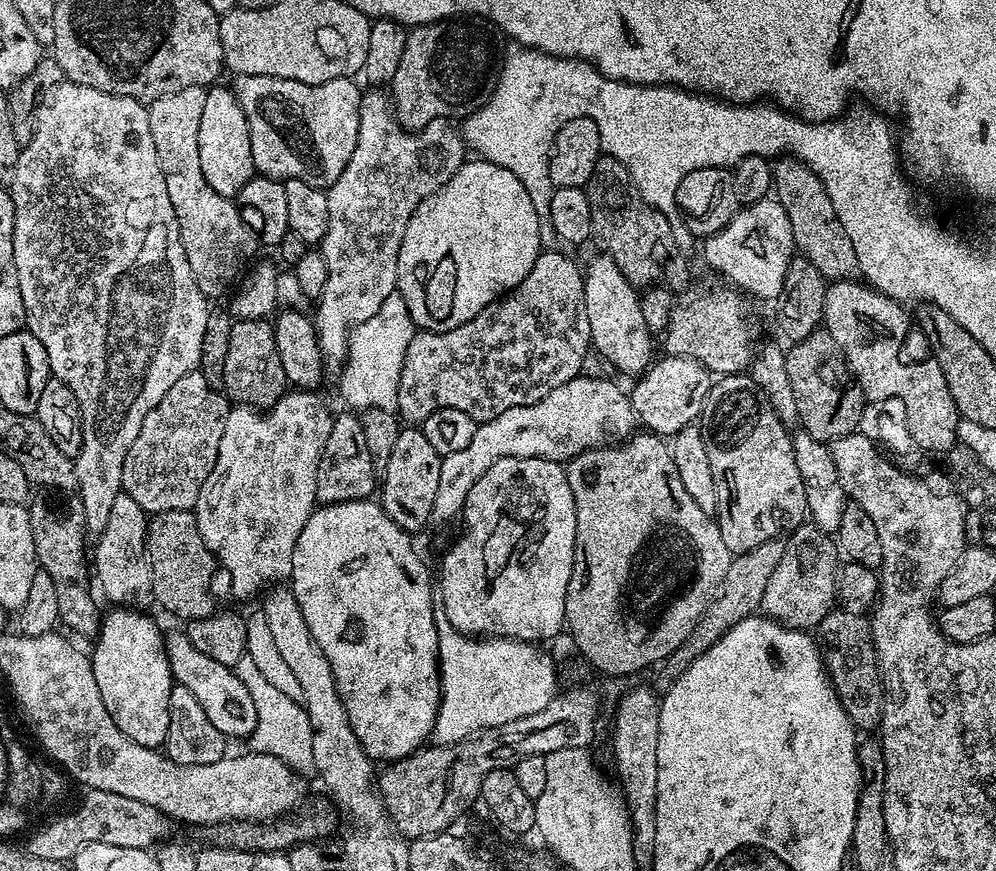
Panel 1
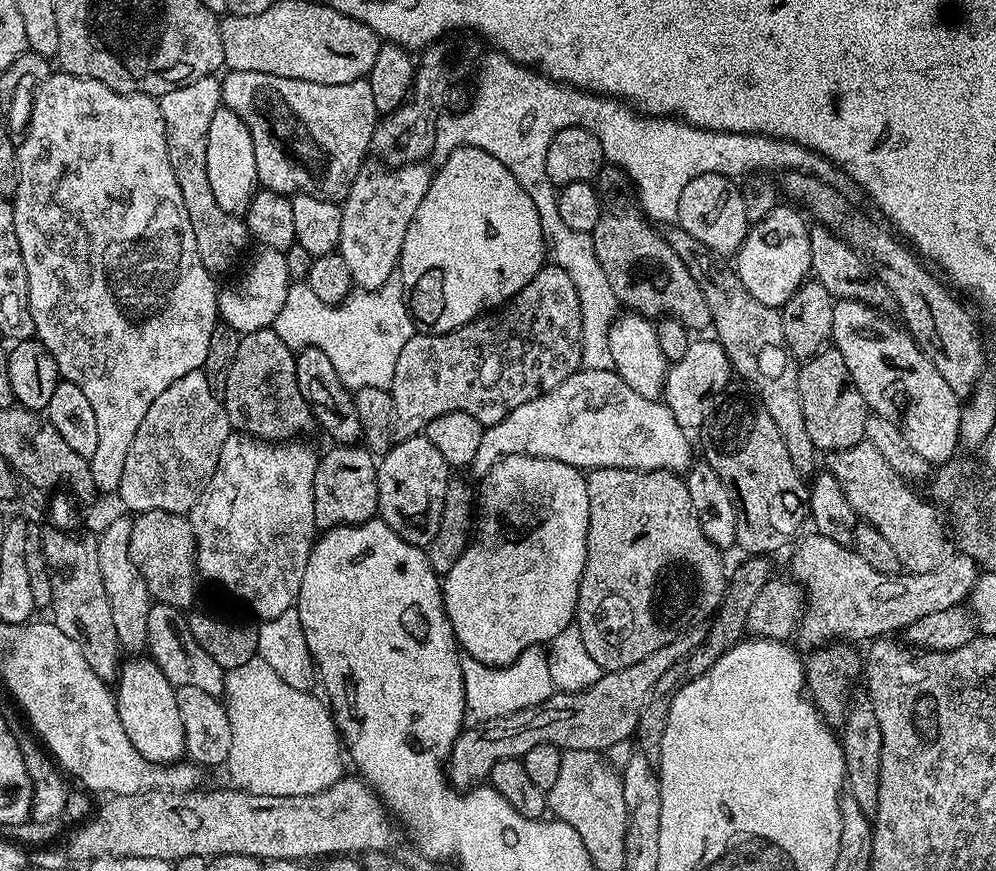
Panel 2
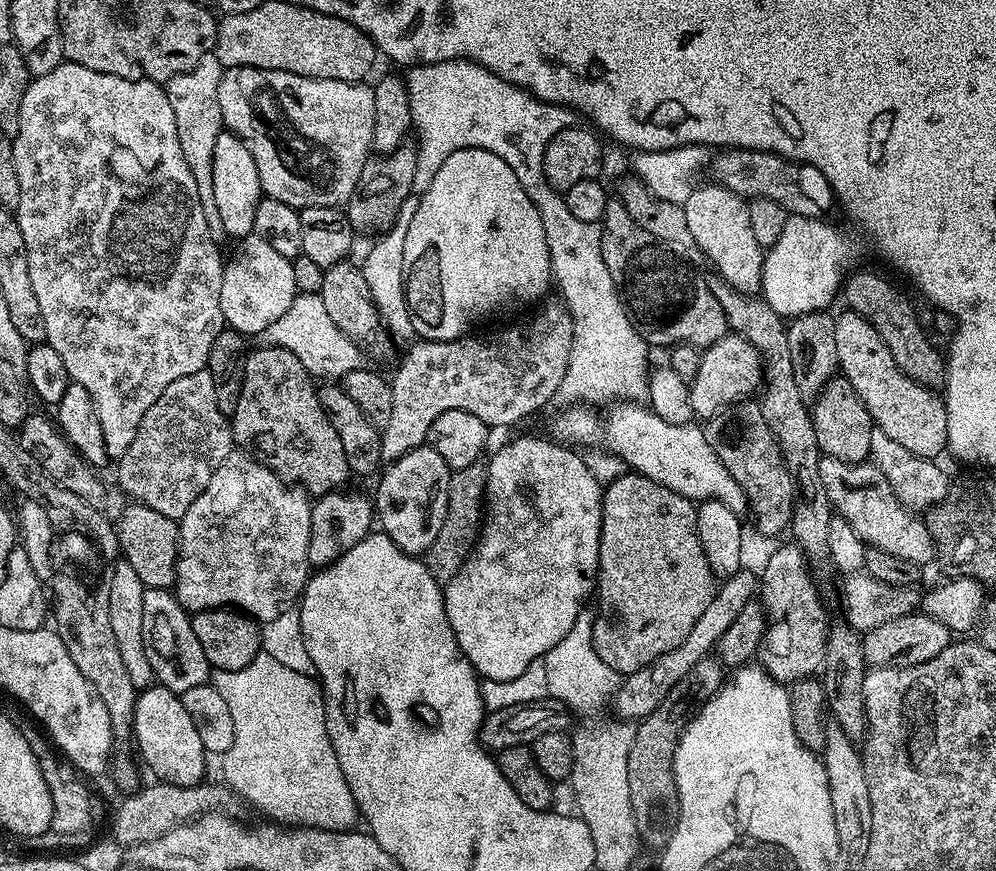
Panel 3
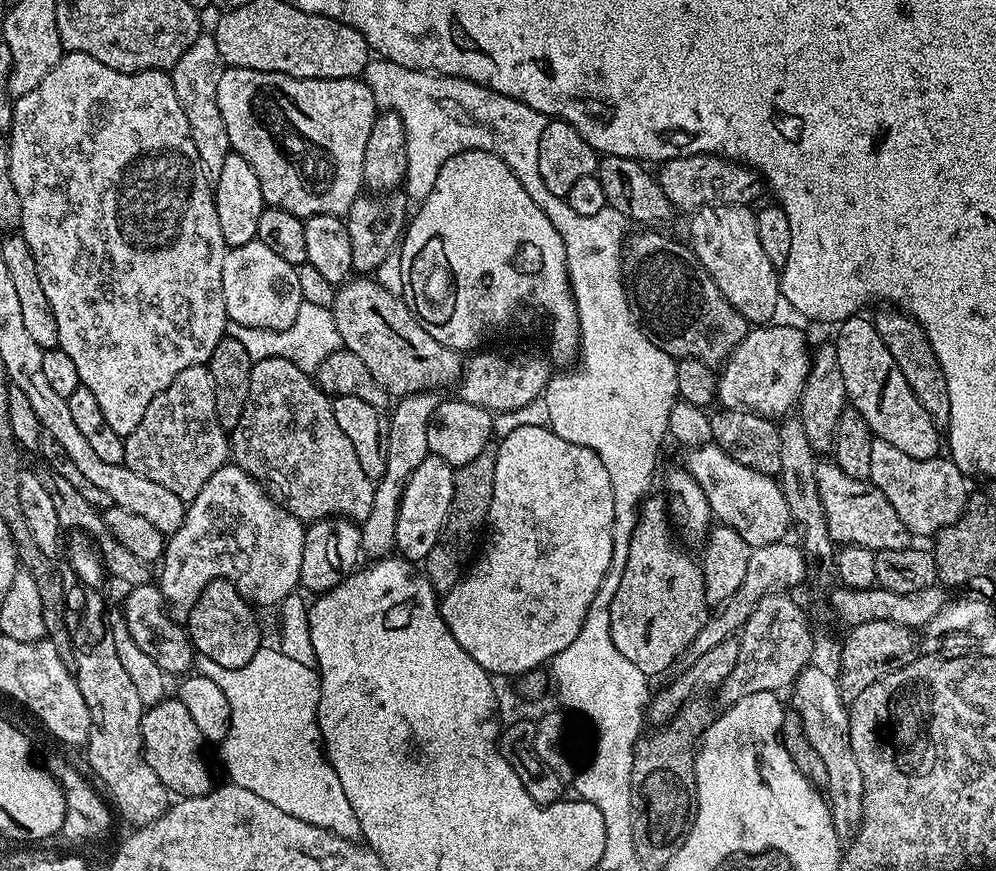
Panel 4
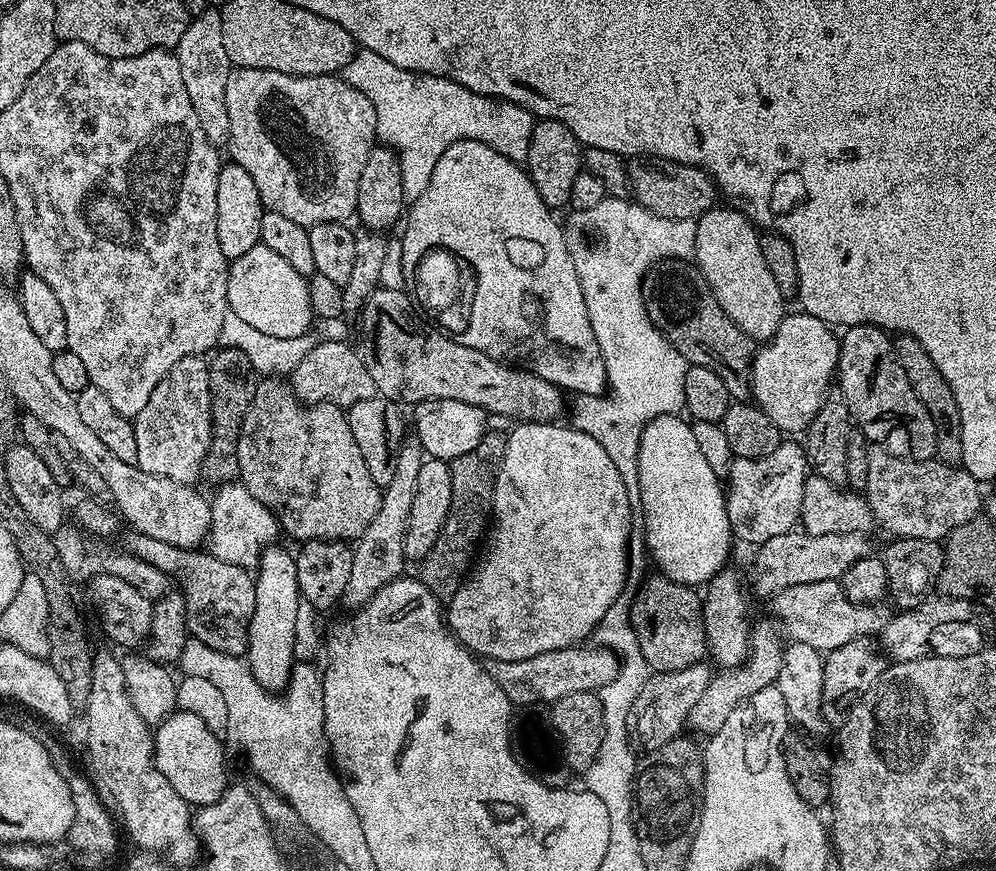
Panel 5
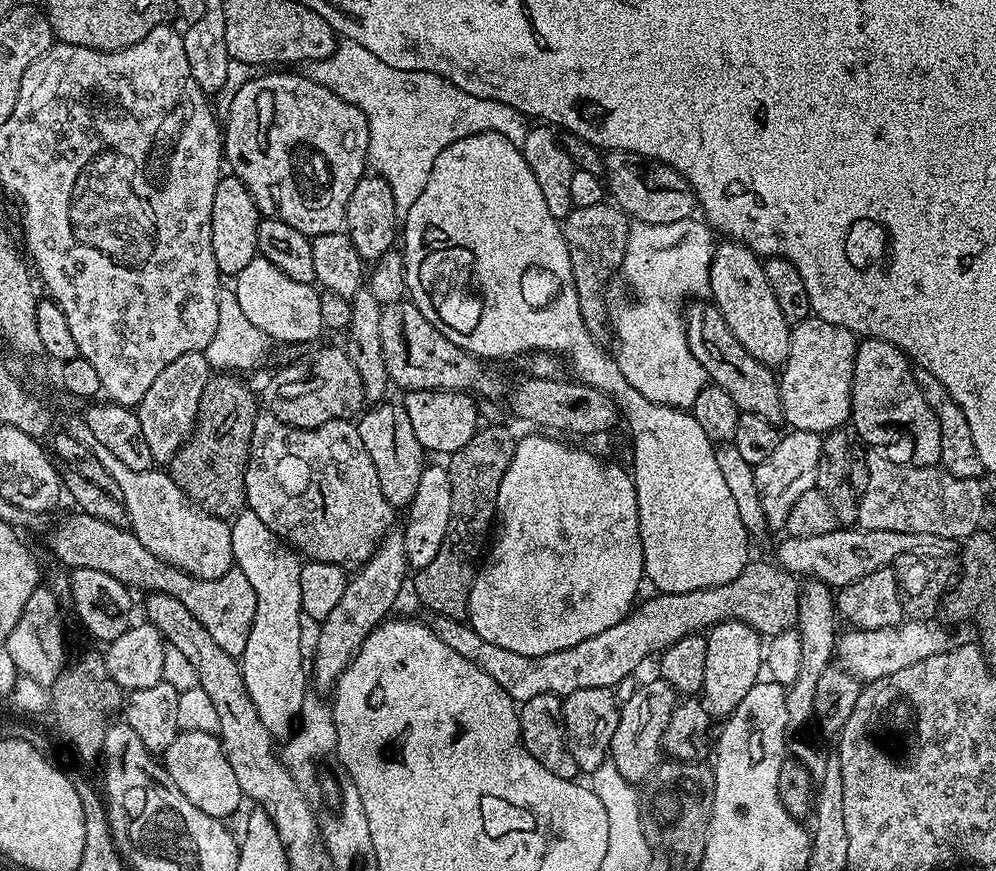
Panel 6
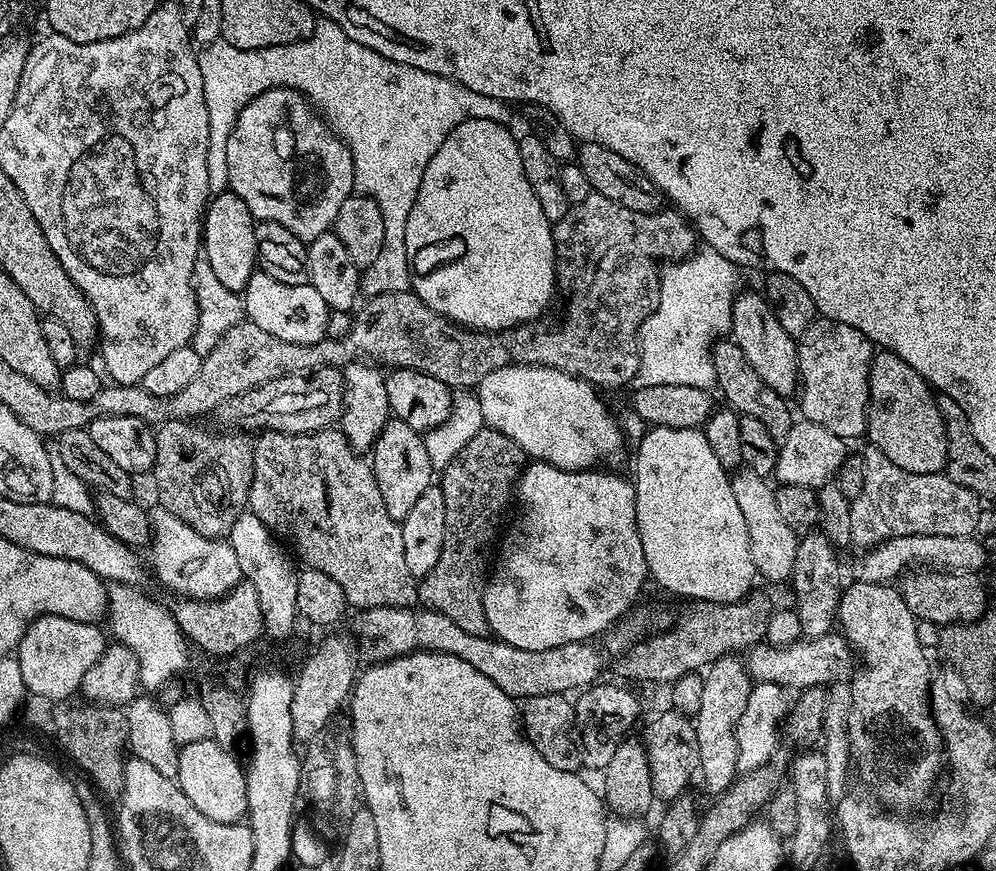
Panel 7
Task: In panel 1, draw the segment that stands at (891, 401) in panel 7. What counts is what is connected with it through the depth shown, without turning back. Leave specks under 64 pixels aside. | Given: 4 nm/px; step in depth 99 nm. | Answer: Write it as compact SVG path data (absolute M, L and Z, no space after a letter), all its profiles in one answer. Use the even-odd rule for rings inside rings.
M859 279L833 280L826 290L822 324L830 338L838 342L865 397L881 402L901 400L904 420L912 435L911 443L921 453L946 454L958 443L959 410L936 360L927 358L921 364L907 364L900 357L904 339L908 336L908 316L904 308L901 301L893 300L885 292L878 292Z

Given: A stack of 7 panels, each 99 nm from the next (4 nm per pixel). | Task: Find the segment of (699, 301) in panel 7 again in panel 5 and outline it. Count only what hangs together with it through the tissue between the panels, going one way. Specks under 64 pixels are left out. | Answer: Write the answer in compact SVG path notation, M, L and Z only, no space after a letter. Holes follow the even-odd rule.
M605 198L602 202L598 202L598 206L594 206L594 210L586 210L585 212L573 211L572 217L567 221L563 221L564 237L566 238L566 246L572 255L572 261L576 267L578 274L578 282L582 286L582 298L586 302L586 310L590 314L590 326L594 326L594 338L598 338L598 346L602 350L602 358L606 366L606 374L608 375L608 392L612 400L609 398L601 398L599 396L582 396L575 402L576 409L572 412L571 427L582 430L582 434L590 434L590 438L595 438L602 445L602 450L606 450L606 454L610 457L610 462L614 462L614 467L618 469L618 474L622 474L622 482L626 482L626 494L633 506L640 503L640 487L638 486L638 446L640 445L640 435L642 430L656 416L671 416L680 414L685 411L685 381L686 374L689 370L689 362L686 358L682 358L682 354L678 354L678 350L672 348L672 344L665 338L663 332L656 328L650 322L650 318L644 309L644 297L642 295L642 285L644 277L649 268L654 264L661 263L666 260L688 260L696 251L696 220L671 220L670 218L662 218L654 215L650 210L641 208L639 204L628 198ZM588 228L596 236L601 236L601 240L597 244L591 244L588 241Z

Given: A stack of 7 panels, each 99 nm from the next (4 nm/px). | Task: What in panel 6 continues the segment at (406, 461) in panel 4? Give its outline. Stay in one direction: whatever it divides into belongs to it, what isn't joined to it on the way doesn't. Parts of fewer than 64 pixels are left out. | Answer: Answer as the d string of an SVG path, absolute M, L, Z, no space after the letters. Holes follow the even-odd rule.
M390 530L380 539L380 545L371 558L351 573L342 598L334 605L334 610L330 610L330 614L326 614L326 618L320 621L318 650L310 660L310 676L315 687L317 684L320 688L331 689L335 685L336 679L346 670L353 656L360 653L362 642L366 642L376 625L384 623L391 613L388 611L395 606L408 575L410 576L410 569L404 533Z

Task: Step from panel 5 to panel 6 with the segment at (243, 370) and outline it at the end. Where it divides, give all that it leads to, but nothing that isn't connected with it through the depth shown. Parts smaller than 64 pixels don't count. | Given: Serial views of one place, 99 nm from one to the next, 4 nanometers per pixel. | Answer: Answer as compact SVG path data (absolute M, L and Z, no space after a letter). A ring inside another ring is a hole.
M228 370L209 375L206 390L202 390L202 402L198 406L196 427L192 429L188 441L180 448L180 453L172 460L170 475L172 481L187 494L193 505L203 512L209 512L211 516L231 518L245 507L244 471L248 465L250 434L254 434L257 411L256 396L248 389L244 378Z

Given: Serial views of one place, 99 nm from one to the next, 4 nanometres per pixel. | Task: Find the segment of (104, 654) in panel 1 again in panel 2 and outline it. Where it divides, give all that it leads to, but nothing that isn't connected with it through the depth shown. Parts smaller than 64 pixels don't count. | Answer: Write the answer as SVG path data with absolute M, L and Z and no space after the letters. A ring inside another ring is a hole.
M125 659L114 684L114 695L122 730L126 730L126 738L130 738L142 758L151 764L175 764L185 755L186 734L182 730L182 714L178 714L176 688L152 659Z

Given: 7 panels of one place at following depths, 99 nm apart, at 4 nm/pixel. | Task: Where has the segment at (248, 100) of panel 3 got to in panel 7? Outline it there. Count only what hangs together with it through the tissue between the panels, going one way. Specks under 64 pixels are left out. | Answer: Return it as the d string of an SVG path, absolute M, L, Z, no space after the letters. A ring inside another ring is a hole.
M293 88L266 90L240 111L226 142L223 171L228 175L227 187L238 194L246 206L250 206L254 219L278 222L278 226L286 226L290 234L305 242L318 238L318 234L329 231L335 225L338 209L348 196L353 195L356 186L352 151L305 96Z

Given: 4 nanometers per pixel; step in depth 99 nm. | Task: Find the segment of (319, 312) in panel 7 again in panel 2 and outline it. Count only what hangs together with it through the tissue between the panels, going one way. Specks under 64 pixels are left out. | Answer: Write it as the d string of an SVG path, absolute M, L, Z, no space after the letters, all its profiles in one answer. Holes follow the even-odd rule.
M260 248L257 253L240 280L234 281L229 288L221 287L218 292L219 319L241 334L272 327L278 310L282 310L282 302L286 302L290 283L285 253L273 248Z

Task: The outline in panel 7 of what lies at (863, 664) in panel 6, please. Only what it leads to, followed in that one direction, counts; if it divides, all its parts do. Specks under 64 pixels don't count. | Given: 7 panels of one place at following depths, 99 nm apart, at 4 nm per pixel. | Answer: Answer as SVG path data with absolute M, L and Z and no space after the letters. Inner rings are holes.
M827 634L816 639L800 638L795 643L776 647L767 642L761 642L749 649L746 652L746 667L748 673L752 675L753 681L762 684L779 684L785 690L803 690L805 688L819 688L827 685L827 680L832 680L835 676L847 677L853 671L854 663L852 664L852 656L854 660L854 652L843 635Z

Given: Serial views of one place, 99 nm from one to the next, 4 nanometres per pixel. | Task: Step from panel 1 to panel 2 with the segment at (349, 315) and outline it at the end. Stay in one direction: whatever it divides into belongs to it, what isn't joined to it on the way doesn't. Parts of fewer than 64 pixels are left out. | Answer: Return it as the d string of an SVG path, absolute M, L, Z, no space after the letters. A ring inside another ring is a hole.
M368 162L348 187L348 195L342 200L342 238L338 254L346 262L346 270L350 270L352 283L357 289L379 290L386 281L393 279L410 218L414 218L414 210L418 210L422 198L426 198L426 190L432 181L433 169L428 166L424 162L399 166L381 166L376 162Z

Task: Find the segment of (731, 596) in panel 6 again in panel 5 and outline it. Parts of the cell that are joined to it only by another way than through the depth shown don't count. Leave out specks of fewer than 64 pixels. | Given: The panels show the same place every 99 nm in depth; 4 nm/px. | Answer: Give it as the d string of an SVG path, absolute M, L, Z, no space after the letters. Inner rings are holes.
M839 580L802 582L802 586L790 586L771 597L770 604L783 635L789 641L805 643L821 654L838 650L838 646L846 646L846 642L879 637L886 622L890 622L894 615L893 609L884 602L874 604L850 602ZM573 646L549 650L536 654L532 658L521 661L498 661L489 659L486 670L498 686L510 698L514 706L520 704L544 704L550 706L558 698L566 698L566 694L579 692L599 693L600 688L614 680L619 672L620 661L617 655L608 648L591 646Z

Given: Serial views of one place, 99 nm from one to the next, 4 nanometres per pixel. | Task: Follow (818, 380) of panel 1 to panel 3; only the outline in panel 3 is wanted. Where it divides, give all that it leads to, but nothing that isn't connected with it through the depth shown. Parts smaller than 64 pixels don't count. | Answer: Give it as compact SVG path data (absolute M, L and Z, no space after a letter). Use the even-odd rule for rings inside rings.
M837 374L830 382L826 382L823 390L811 401L810 411L814 434L818 438L818 446L823 455L851 464L863 464L871 457L870 434L874 425L862 398L858 398L854 386L850 386L844 375Z

